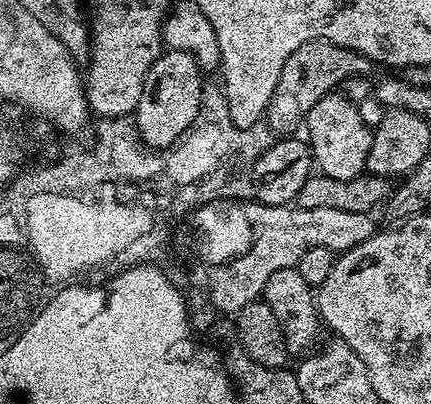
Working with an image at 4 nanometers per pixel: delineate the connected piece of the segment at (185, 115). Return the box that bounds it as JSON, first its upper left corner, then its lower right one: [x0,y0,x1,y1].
[133,48,204,150]

